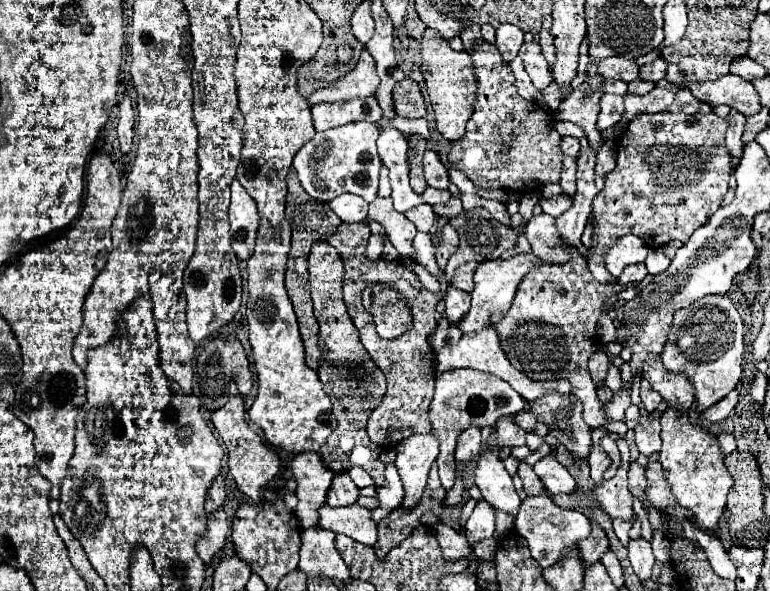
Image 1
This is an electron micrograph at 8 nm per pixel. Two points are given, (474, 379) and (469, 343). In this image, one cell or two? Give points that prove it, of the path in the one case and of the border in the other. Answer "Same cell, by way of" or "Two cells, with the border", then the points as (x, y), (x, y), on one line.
Two cells, with the border (437, 371), (468, 367), (489, 372), (508, 382), (527, 402)

